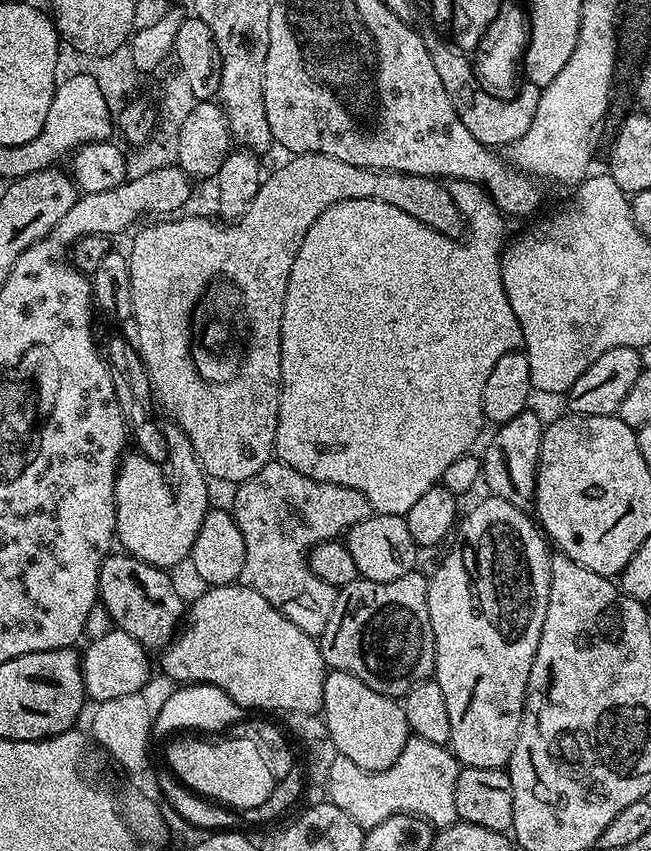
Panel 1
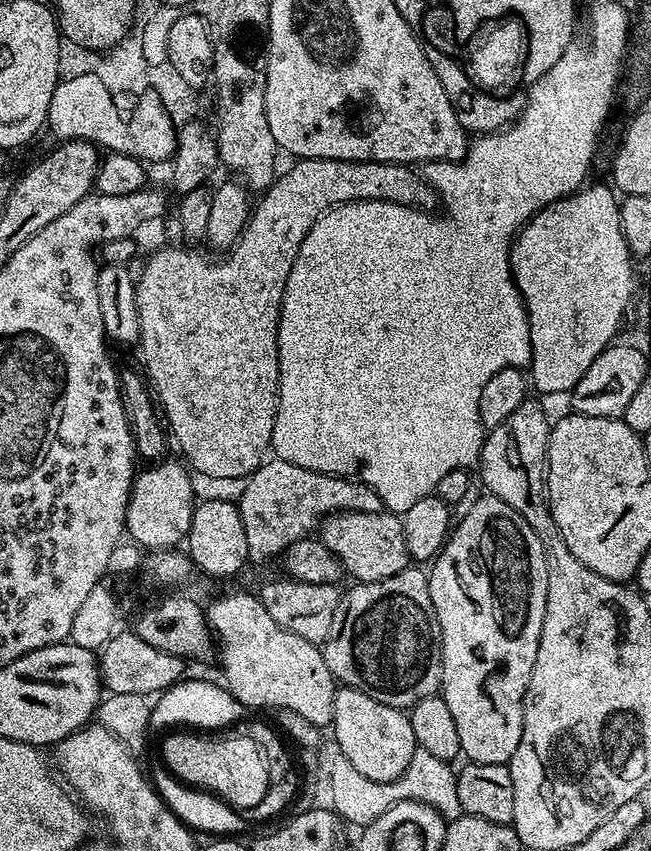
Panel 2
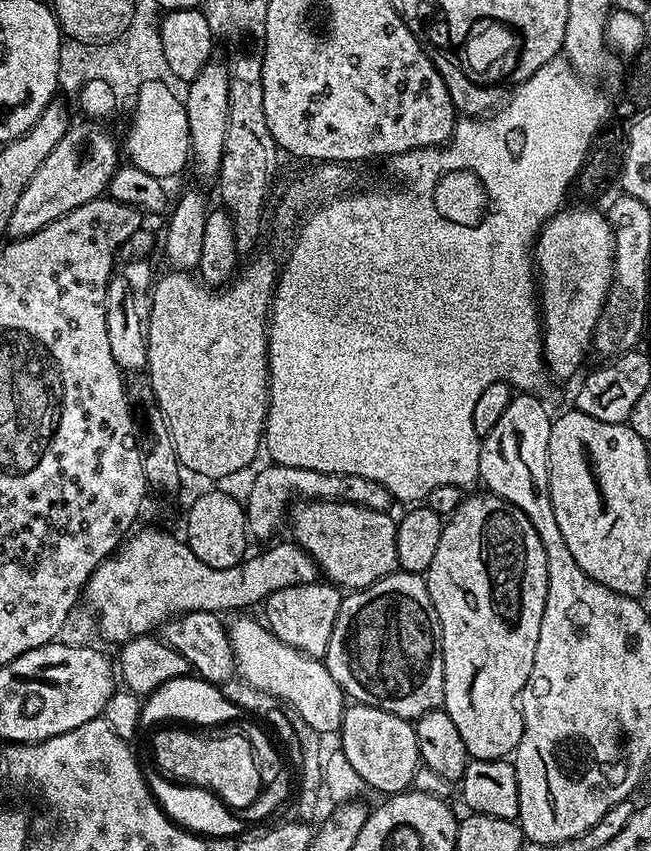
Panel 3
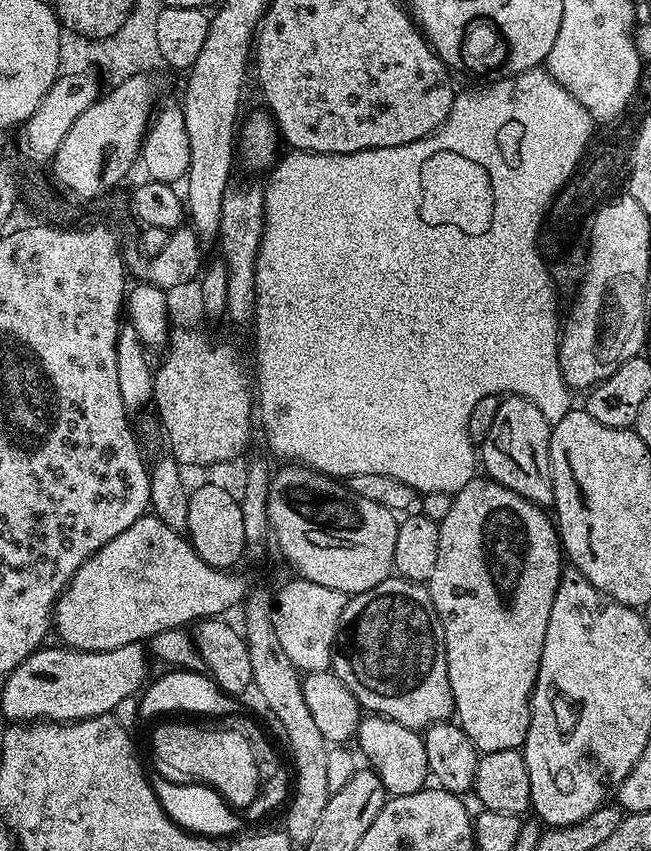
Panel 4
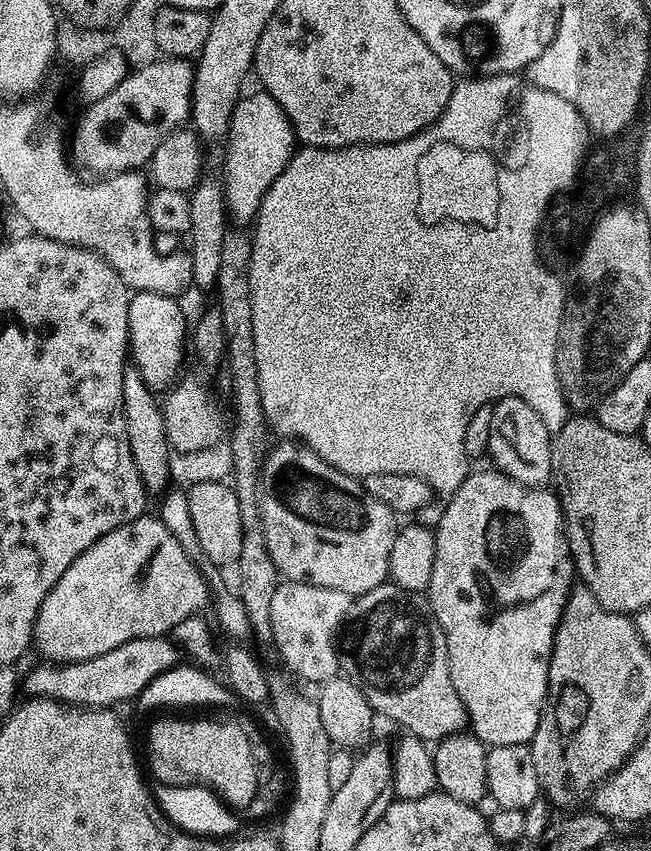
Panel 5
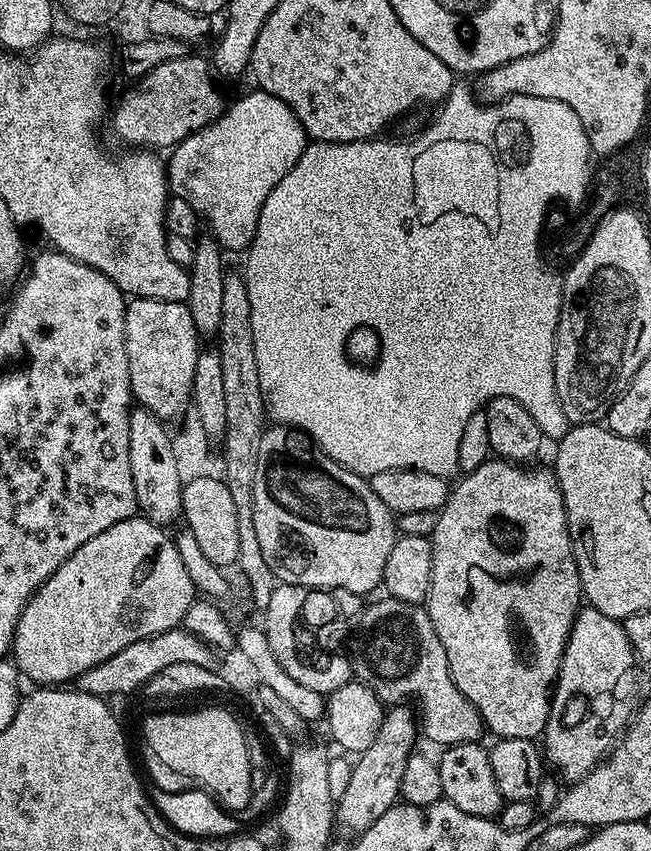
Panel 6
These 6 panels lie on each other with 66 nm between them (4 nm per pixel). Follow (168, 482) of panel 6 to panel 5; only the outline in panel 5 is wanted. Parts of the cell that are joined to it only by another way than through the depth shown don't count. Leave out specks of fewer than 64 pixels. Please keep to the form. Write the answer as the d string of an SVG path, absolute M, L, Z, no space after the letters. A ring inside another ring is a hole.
M128 366L124 369L122 406L126 418L126 434L130 438L130 454L134 458L134 466L138 466L138 474L144 483L145 493L163 493L173 479L164 409L157 393L143 380L142 374L135 366Z

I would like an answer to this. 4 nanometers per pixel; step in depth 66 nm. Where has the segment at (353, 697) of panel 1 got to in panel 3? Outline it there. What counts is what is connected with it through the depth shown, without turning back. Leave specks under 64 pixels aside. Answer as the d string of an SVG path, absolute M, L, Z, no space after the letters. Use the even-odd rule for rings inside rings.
M352 702L344 709L338 739L340 739L340 743L338 743L339 750L344 752L347 760L354 766L364 786L372 787L376 792L384 792L383 794L395 794L409 791L415 785L416 773L421 770L422 765L420 763L416 730L409 721L398 718L386 710L378 710L369 704Z

